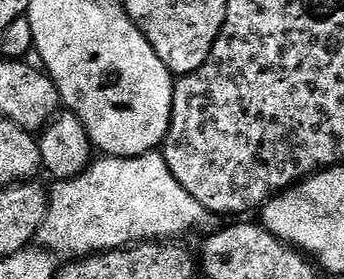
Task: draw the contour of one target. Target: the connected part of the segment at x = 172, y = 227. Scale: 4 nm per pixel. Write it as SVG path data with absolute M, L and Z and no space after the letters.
M162 151L146 152L143 156L107 156L99 159L91 163L77 178L60 180L54 185L55 189L53 187L50 189L45 222L41 222L37 237L37 244L40 249L52 254L58 254L60 257L62 257L61 255L68 255L67 257L71 258L82 258L96 252L112 252L115 248L126 248L132 244L142 244L148 240L174 241L176 238L183 238L186 232L191 232L194 228L205 227L210 220L213 220L212 213L208 212L205 206L201 206L201 202L197 202L197 198L193 198L193 194L189 194L189 190L185 190L185 186L181 186L181 182L177 182L177 178L173 178Z

